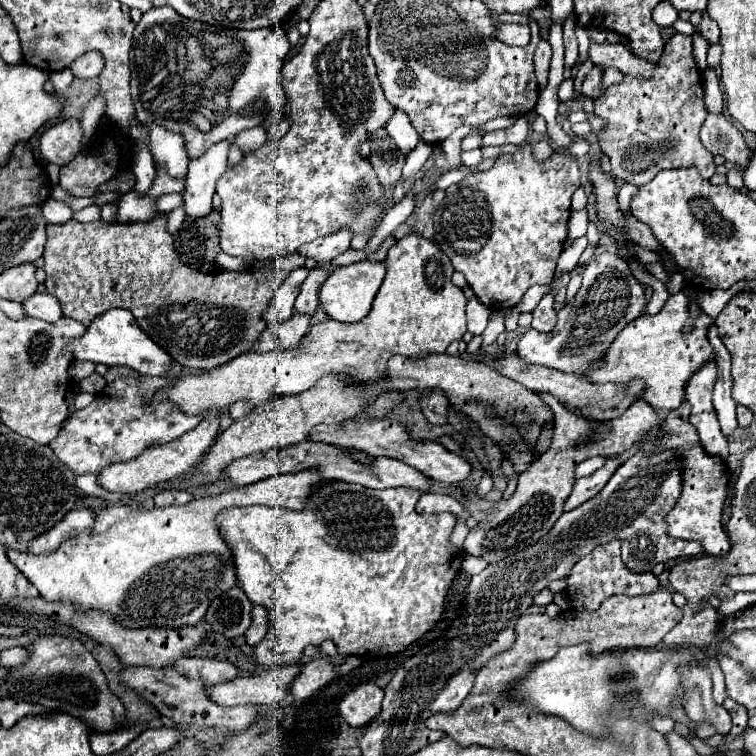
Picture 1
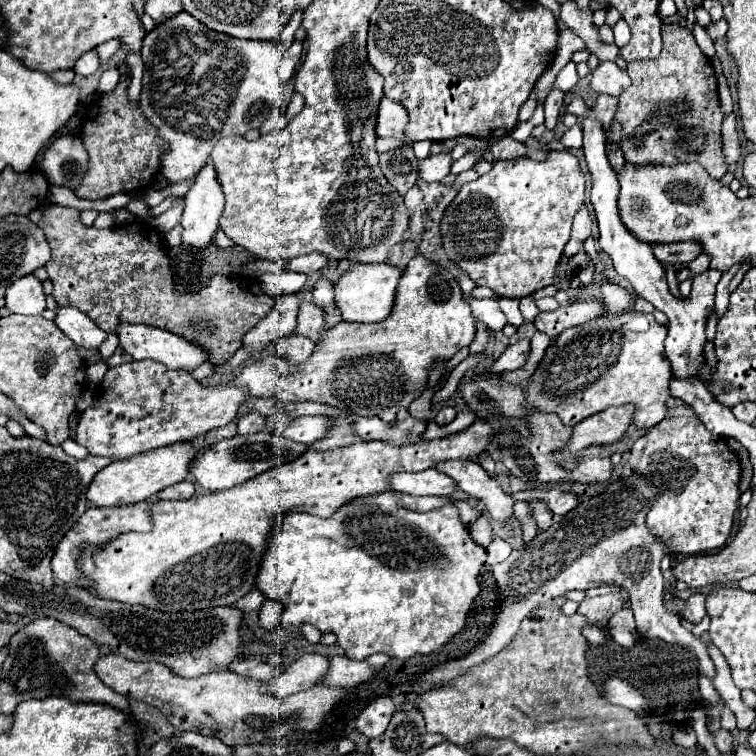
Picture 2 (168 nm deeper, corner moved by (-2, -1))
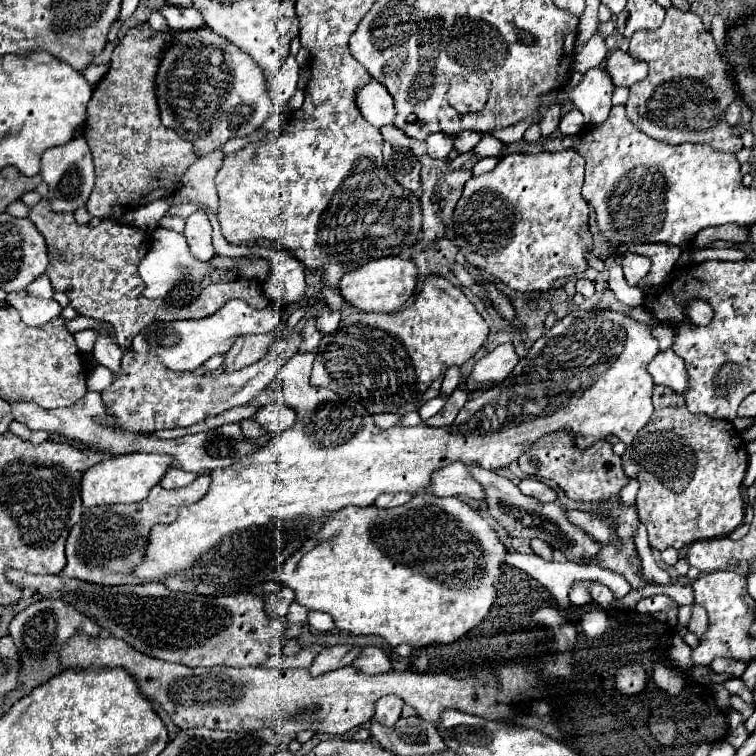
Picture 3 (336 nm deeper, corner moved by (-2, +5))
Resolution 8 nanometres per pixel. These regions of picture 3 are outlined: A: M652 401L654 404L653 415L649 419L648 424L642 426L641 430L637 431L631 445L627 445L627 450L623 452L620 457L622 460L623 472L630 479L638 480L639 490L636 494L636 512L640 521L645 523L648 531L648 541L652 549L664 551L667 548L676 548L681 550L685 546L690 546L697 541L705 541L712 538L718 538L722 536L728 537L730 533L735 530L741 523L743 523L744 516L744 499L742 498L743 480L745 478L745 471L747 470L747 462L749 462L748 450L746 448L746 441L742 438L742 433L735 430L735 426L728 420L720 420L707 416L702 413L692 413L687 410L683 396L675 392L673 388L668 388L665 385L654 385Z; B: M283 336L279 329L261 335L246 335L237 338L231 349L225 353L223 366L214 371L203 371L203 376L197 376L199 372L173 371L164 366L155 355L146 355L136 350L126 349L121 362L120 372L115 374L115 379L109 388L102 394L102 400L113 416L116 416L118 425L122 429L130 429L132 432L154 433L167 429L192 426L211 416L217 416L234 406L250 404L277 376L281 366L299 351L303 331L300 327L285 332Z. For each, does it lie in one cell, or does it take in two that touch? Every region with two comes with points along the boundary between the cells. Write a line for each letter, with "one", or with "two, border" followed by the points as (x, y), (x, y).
A: one
B: two, border (280, 333), (269, 344), (264, 355), (257, 361), (234, 371), (227, 371), (221, 367)

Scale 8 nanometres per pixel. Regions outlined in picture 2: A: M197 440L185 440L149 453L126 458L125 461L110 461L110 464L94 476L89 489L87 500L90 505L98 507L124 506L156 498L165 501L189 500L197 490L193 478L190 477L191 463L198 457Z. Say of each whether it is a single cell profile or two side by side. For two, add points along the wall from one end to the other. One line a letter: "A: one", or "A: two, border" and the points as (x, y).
A: two, border (190, 477), (168, 485), (155, 497)

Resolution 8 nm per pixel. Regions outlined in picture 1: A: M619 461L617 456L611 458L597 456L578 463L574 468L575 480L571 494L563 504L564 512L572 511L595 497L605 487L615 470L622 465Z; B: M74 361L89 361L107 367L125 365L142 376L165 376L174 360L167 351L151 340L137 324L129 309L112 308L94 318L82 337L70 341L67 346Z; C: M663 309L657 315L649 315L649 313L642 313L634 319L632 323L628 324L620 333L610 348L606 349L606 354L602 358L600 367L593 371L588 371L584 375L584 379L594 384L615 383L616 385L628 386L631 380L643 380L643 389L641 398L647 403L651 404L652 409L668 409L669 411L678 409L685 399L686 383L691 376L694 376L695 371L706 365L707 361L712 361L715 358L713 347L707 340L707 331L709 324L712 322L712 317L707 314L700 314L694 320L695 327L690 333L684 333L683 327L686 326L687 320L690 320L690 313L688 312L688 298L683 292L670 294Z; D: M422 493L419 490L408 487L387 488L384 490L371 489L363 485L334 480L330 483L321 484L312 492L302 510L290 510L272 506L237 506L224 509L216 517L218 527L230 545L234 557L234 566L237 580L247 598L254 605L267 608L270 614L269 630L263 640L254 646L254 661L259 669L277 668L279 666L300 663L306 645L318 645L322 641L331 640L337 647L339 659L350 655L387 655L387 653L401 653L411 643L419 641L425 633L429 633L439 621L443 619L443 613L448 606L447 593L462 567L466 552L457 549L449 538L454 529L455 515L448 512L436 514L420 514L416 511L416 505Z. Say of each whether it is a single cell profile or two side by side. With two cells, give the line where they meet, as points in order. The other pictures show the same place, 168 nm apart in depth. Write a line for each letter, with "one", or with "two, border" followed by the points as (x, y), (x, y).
A: two, border (606, 458), (604, 464), (598, 469), (587, 476), (575, 479)
B: one
C: one
D: one

